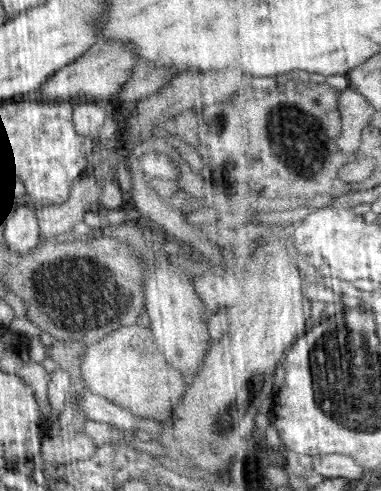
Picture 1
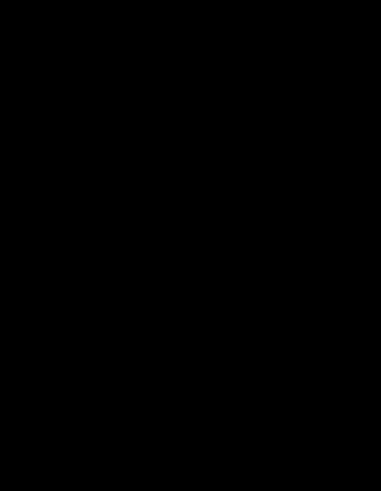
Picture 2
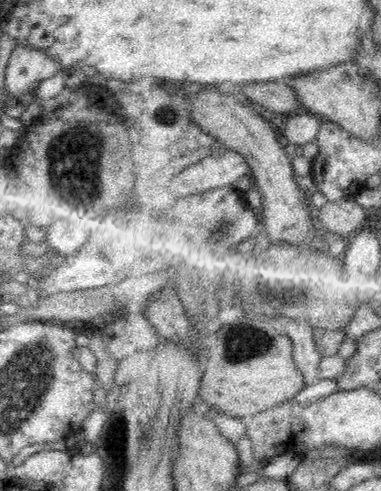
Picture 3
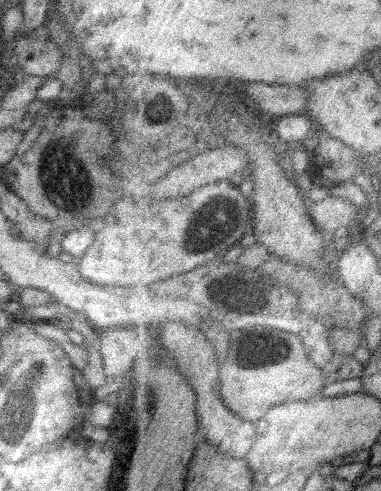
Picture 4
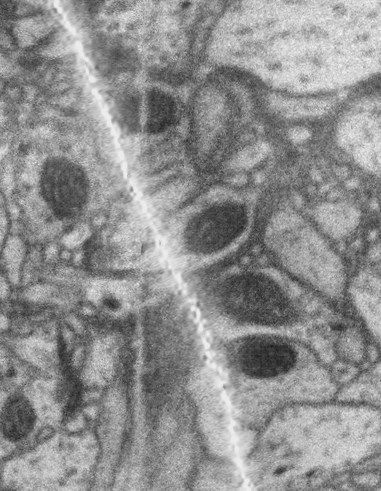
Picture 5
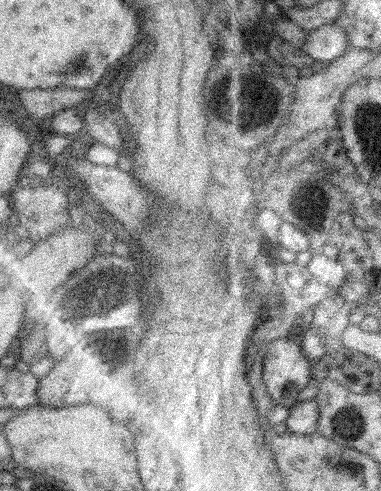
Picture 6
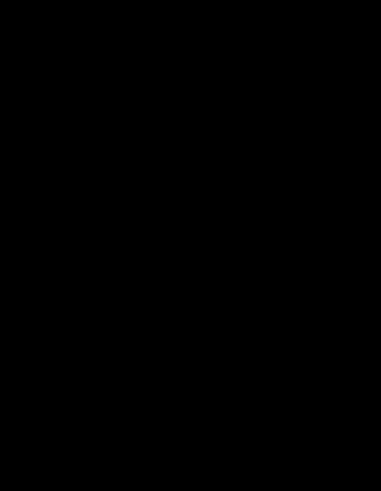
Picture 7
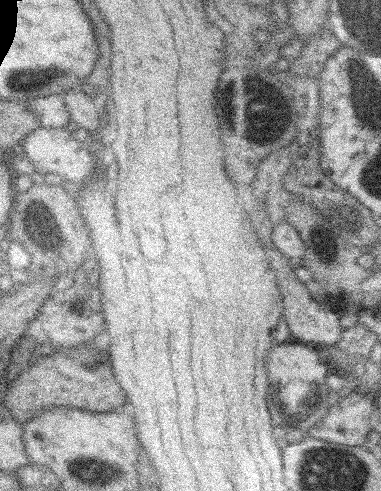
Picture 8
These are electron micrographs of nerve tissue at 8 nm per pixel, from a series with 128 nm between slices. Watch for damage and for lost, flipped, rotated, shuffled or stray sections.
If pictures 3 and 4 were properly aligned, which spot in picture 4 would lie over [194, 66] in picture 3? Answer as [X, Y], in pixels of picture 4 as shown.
[187, 64]

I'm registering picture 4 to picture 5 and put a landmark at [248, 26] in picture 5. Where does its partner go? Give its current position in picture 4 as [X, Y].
[246, 20]

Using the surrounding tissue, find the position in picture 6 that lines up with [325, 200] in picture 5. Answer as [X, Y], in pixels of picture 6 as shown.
[52, 189]

